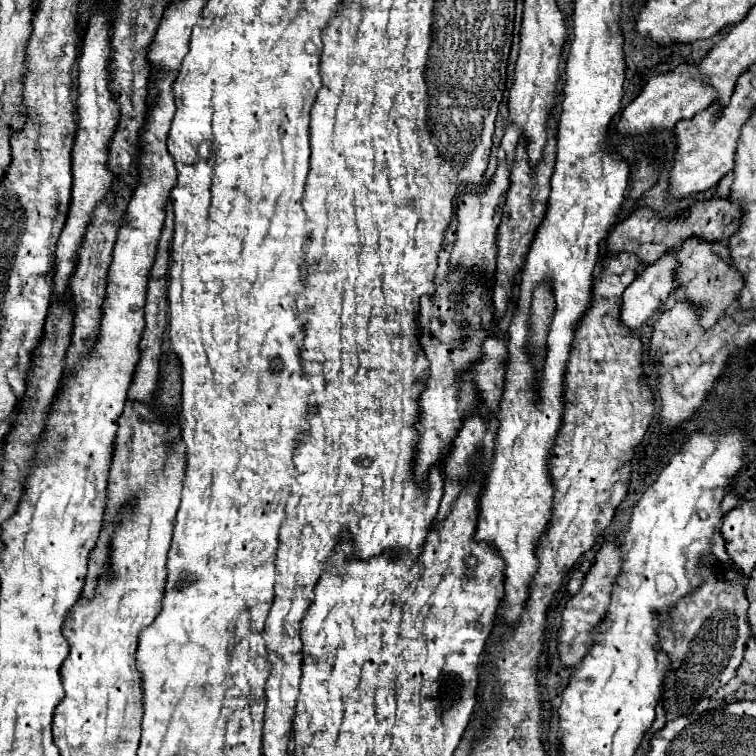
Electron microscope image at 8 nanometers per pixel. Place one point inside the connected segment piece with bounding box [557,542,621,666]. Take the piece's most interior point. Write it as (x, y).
(584, 610)

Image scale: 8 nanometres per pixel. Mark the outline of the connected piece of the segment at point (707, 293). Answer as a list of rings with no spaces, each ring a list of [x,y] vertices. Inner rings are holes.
[[[689,238],[683,242],[683,246],[675,252],[675,258],[679,262],[675,270],[675,284],[677,288],[685,290],[685,298],[689,304],[693,304],[699,310],[699,326],[711,328],[723,314],[725,308],[735,300],[737,292],[743,286],[743,278],[733,266],[733,260],[729,256],[729,250],[721,242],[701,242],[695,238]]]

